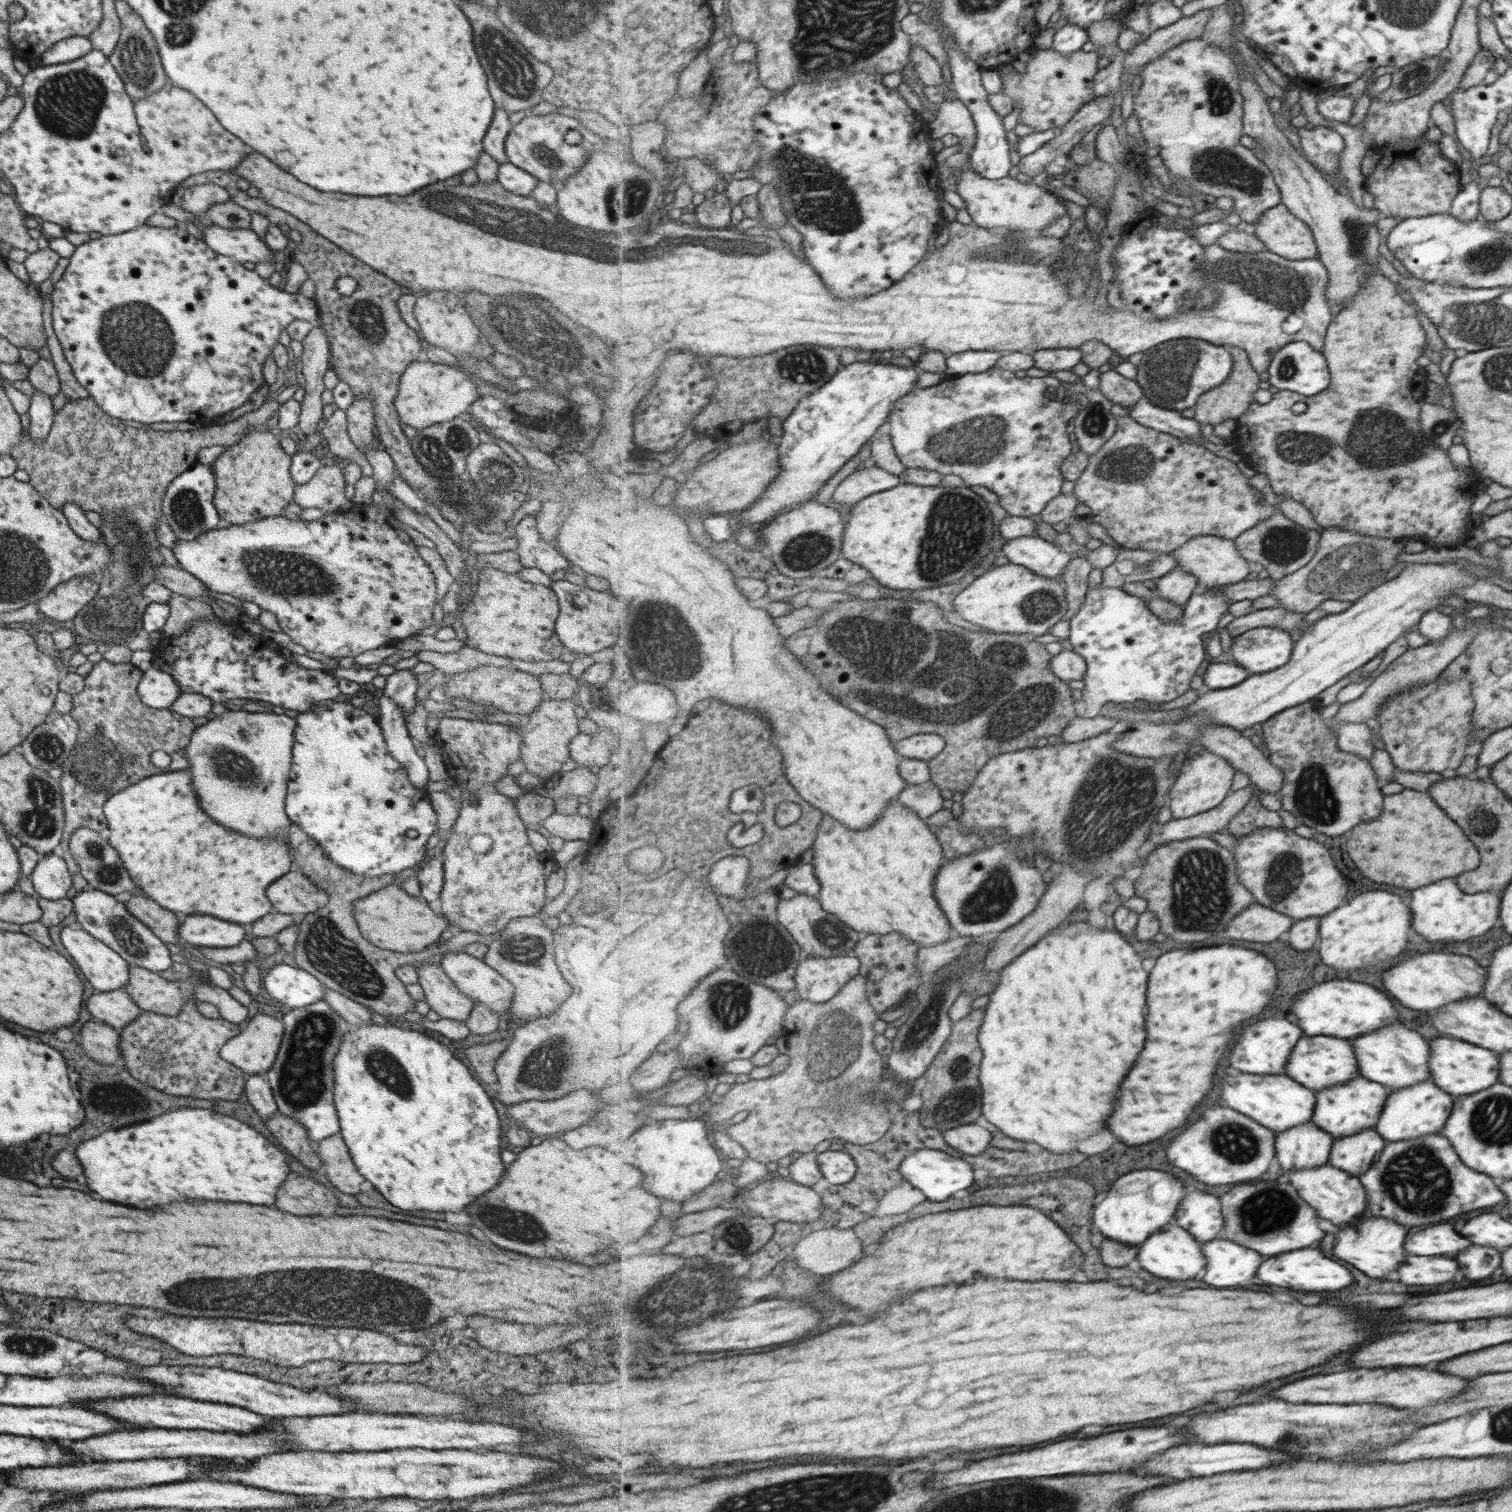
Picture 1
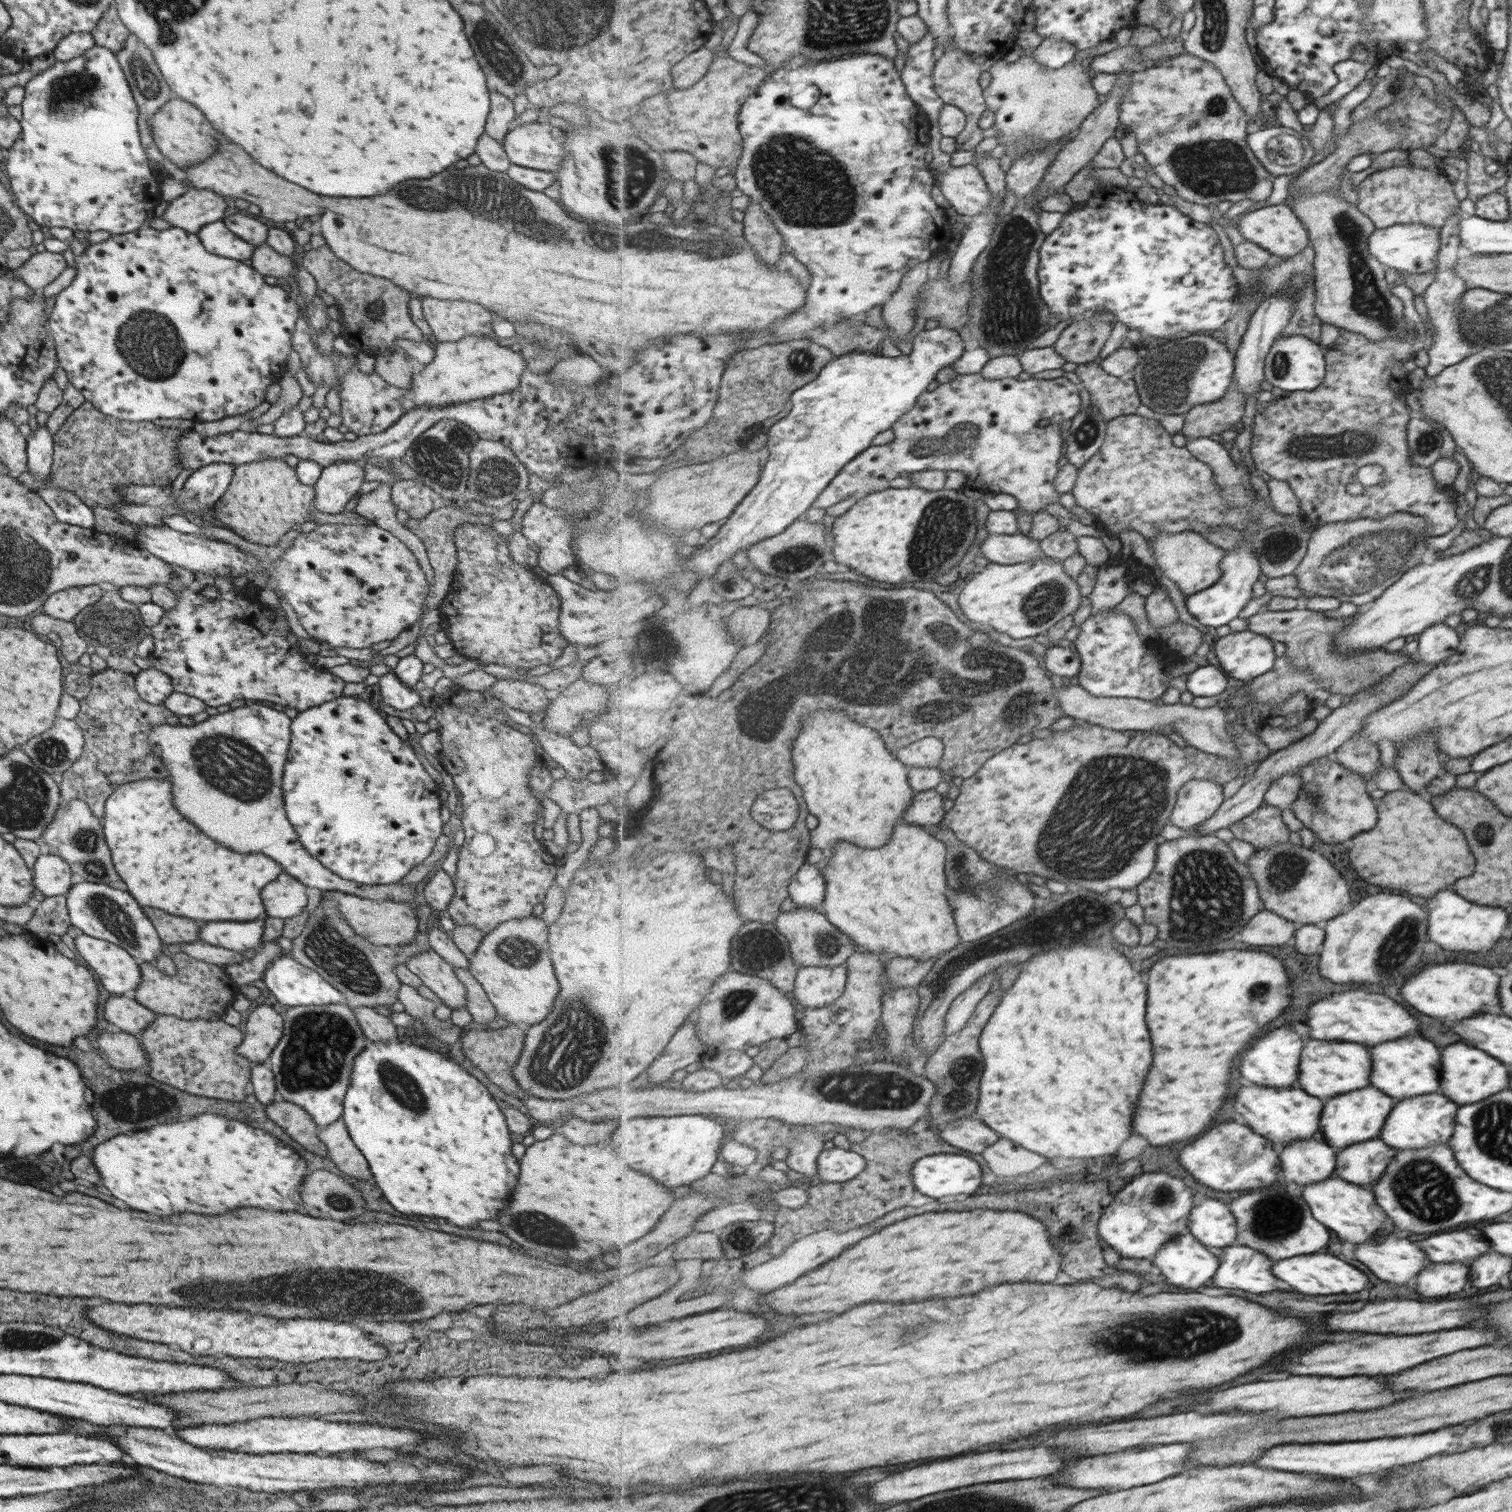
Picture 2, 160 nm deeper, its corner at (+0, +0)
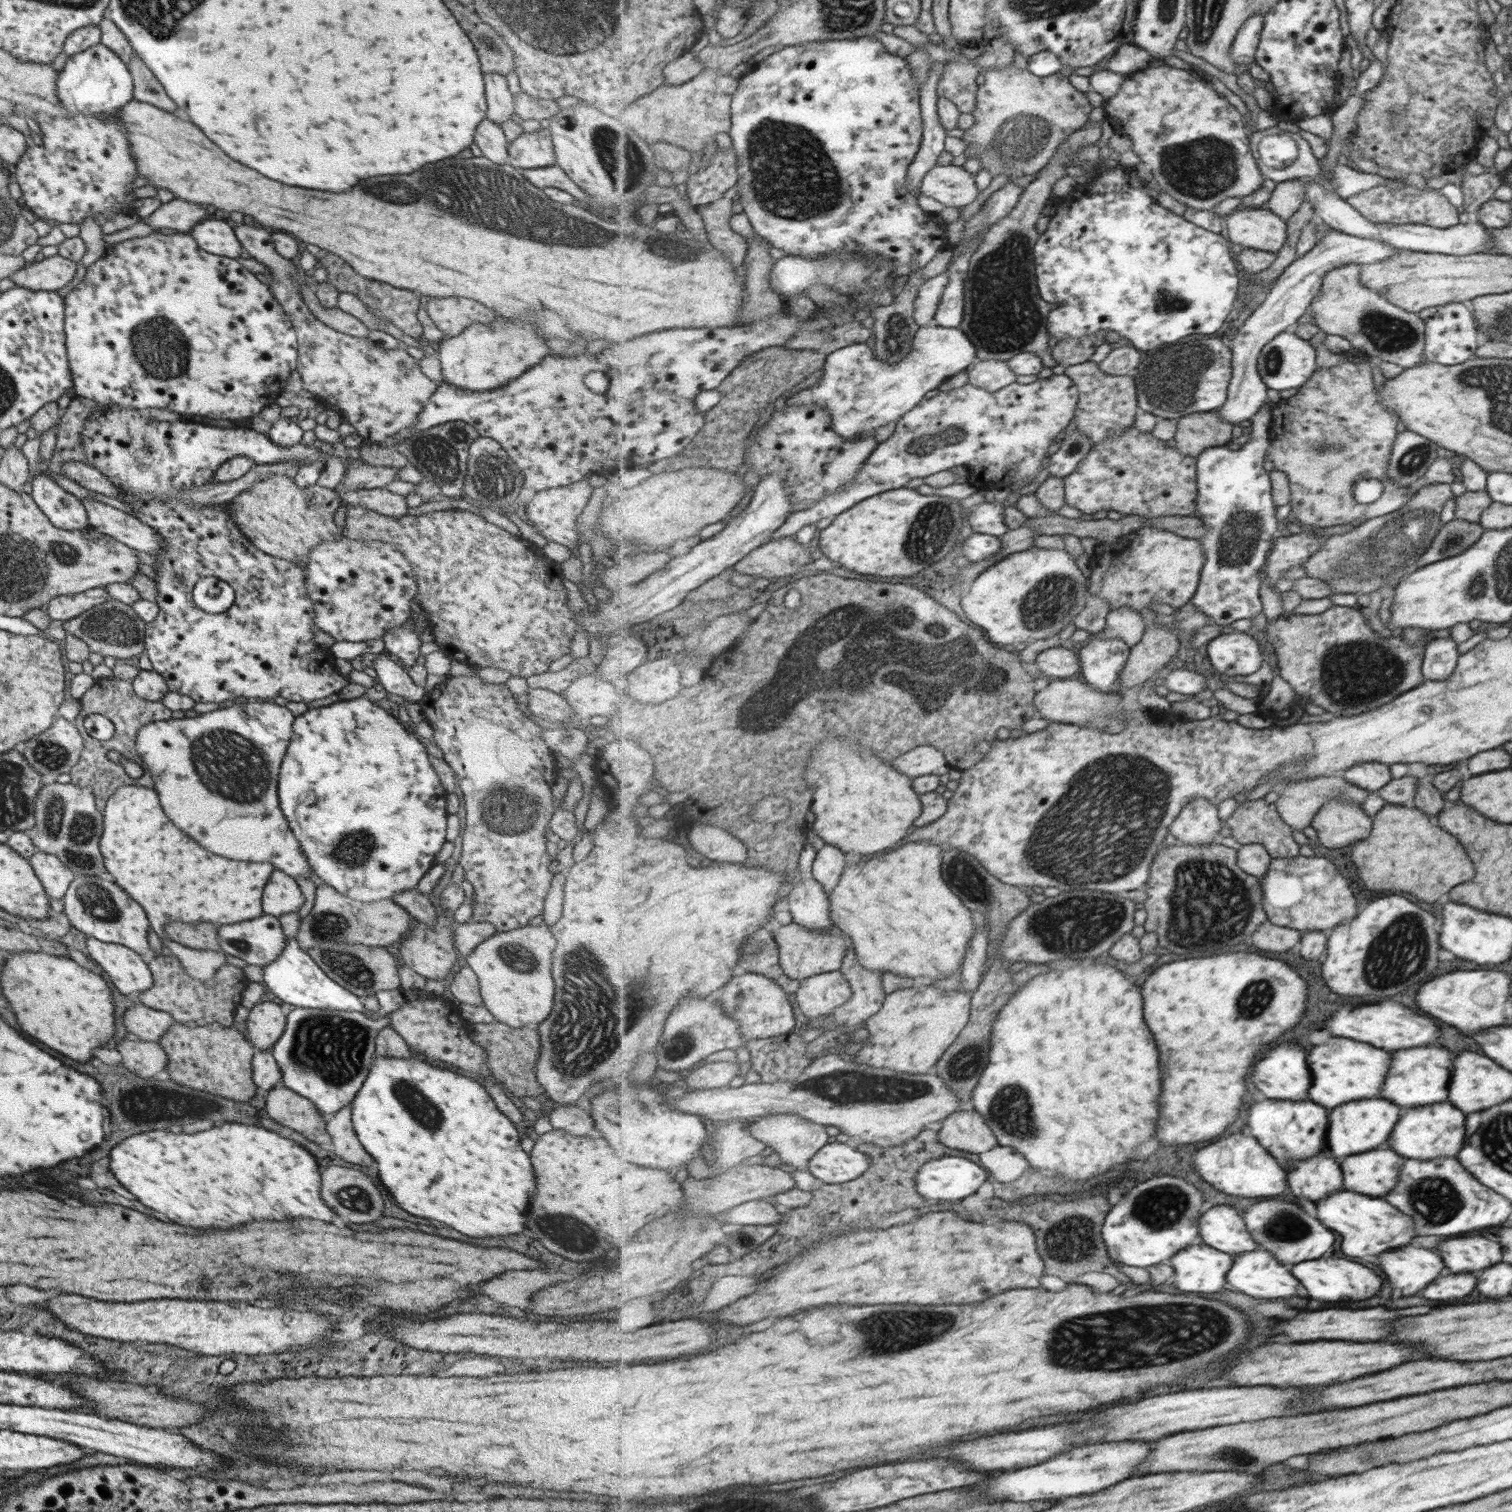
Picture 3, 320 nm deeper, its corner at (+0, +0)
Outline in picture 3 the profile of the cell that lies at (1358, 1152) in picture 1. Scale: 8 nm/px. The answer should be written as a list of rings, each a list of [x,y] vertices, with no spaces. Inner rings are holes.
[[[1392,1150],[1365,1152],[1365,1156],[1347,1156],[1340,1164],[1343,1188],[1381,1199],[1396,1186],[1404,1159]]]

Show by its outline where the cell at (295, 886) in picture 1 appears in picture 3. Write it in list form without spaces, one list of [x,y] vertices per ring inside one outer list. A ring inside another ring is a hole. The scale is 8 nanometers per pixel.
[[[273,870],[261,896],[261,908],[265,915],[280,917],[287,913],[298,912],[303,902],[303,895],[295,879],[279,870]]]

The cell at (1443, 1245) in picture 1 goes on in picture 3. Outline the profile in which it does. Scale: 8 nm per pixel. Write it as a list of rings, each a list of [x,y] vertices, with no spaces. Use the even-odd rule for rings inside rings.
[[[1481,1236],[1449,1238],[1443,1240],[1437,1246],[1437,1250],[1441,1252],[1441,1260],[1445,1260],[1445,1268],[1449,1268],[1449,1272],[1455,1274],[1483,1270],[1501,1262],[1499,1244]]]

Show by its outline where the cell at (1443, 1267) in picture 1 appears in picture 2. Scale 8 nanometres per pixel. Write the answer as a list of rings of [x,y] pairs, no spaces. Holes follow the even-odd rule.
[[[1429,1264],[1429,1268],[1421,1272],[1421,1280],[1417,1280],[1415,1290],[1429,1298],[1455,1294],[1463,1290],[1467,1278],[1469,1268],[1463,1264]]]

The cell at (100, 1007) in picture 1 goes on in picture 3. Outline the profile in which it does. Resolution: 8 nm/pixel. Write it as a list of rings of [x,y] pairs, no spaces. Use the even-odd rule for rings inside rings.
[[[141,1003],[125,1009],[121,1020],[128,1033],[135,1034],[139,1040],[156,1043],[175,1021],[167,1012],[153,1010]]]

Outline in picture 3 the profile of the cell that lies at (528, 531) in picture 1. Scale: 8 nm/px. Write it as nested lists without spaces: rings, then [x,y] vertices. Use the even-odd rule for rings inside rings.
[[[586,479],[568,484],[567,486],[548,488],[536,491],[535,496],[525,506],[525,514],[529,522],[533,524],[535,532],[543,536],[547,542],[553,541],[571,549],[577,540],[584,542],[580,534],[575,531],[575,520],[584,511],[584,507],[591,500],[596,500],[605,486],[594,486]]]

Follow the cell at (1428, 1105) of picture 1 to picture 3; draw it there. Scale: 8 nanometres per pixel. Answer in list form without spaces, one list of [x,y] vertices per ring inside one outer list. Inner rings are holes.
[[[1447,1100],[1433,1104],[1433,1108],[1411,1108],[1398,1116],[1387,1144],[1389,1148],[1393,1148],[1393,1152],[1404,1158],[1417,1160],[1431,1160],[1438,1156],[1457,1158],[1465,1136],[1464,1115]]]

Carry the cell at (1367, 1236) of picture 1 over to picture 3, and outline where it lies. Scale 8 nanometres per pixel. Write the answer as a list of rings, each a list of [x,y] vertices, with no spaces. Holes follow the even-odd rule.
[[[1409,1246],[1385,1252],[1381,1270],[1393,1288],[1403,1290],[1405,1296],[1413,1296],[1439,1276],[1443,1262],[1437,1254],[1425,1248]]]

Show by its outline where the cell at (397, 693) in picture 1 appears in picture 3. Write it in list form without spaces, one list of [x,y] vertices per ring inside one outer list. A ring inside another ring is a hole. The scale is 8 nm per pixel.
[[[408,624],[385,630],[381,640],[385,645],[385,652],[395,658],[405,670],[413,666],[415,659],[420,655],[419,647],[422,642]]]

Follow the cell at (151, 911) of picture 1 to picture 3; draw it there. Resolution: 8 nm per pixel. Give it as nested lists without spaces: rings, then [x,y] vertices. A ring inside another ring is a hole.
[[[171,922],[165,924],[165,936],[173,942],[195,950],[222,951],[217,944],[217,928],[219,924],[181,924]]]

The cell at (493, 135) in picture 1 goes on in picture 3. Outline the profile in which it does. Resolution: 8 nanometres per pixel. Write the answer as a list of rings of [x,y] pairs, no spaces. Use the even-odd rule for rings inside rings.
[[[499,73],[485,74],[483,82],[487,98],[487,112],[484,118],[500,125],[509,120],[514,112],[512,95],[507,89],[504,76]]]

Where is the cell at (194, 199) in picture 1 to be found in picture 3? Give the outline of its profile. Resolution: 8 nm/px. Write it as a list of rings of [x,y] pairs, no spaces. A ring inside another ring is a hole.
[[[173,198],[167,203],[161,203],[151,214],[141,219],[154,230],[167,228],[171,231],[187,233],[194,224],[203,221],[205,213],[209,211],[209,208],[205,209],[205,207]]]

